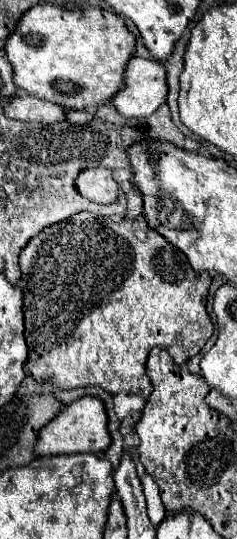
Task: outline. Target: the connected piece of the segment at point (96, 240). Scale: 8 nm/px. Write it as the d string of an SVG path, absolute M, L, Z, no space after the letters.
M81 211L35 235L21 251L19 271L29 349L27 369L39 383L51 381L61 389L99 385L111 395L127 391L147 399L153 387L145 363L153 347L163 347L175 363L185 363L213 335L213 323L205 309L211 275L193 271L187 257L151 229L143 215L137 219L125 217L117 223L111 217L95 217L89 211Z

